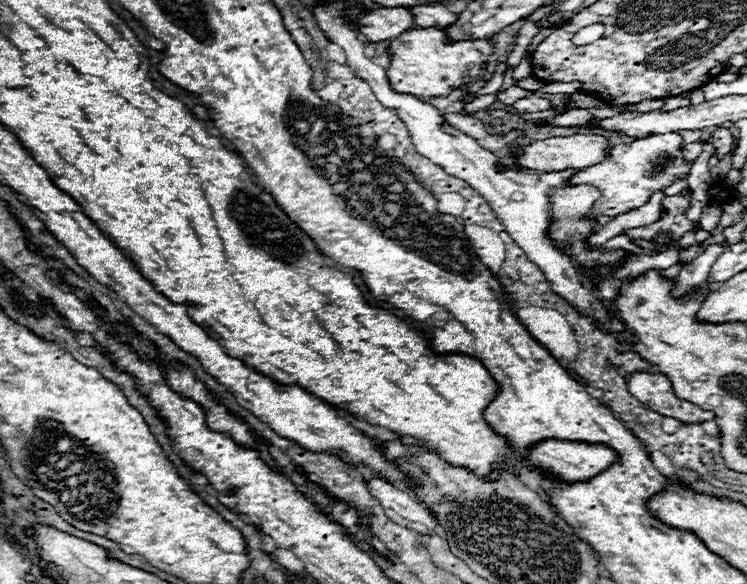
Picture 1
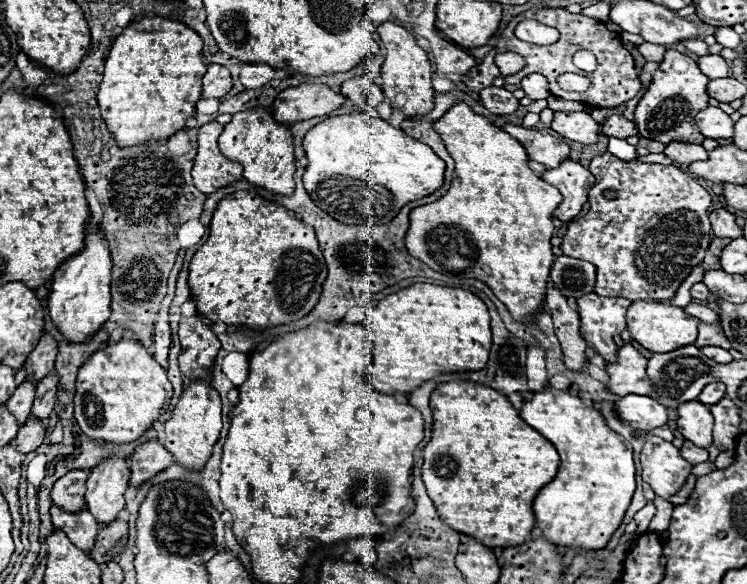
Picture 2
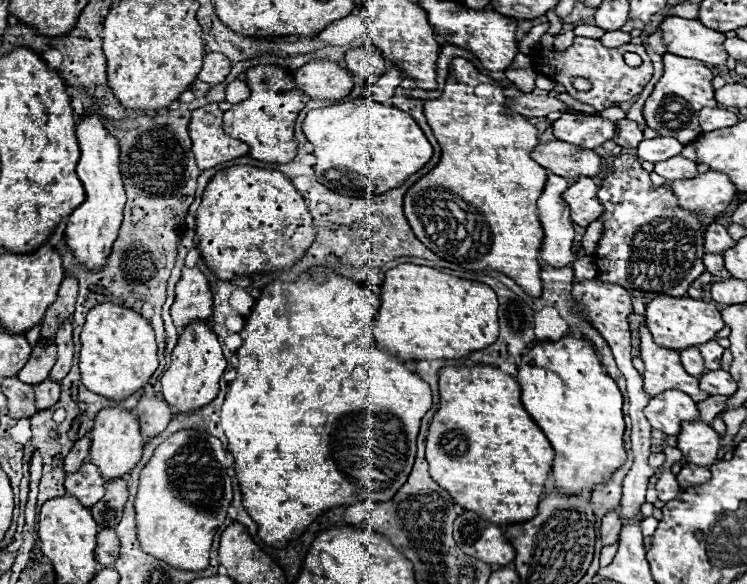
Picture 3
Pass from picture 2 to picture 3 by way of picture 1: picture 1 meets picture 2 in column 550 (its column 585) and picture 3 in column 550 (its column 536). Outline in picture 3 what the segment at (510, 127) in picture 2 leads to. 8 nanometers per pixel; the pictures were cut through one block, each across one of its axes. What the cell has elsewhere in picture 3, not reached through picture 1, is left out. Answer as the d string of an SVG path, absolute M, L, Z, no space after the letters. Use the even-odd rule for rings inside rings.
M562 140L538 144L530 156L546 170L570 182L582 174L594 176L600 170L600 156L594 150L582 150L580 146L570 146Z

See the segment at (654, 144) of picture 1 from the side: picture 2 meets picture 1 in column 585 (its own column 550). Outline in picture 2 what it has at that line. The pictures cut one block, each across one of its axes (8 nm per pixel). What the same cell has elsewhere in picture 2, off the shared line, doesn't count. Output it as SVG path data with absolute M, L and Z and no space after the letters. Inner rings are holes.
M564 160L558 168L546 170L542 178L556 186L564 196L560 206L554 210L554 216L562 222L570 222L582 210L588 202L588 192L594 186L594 176L574 160Z

